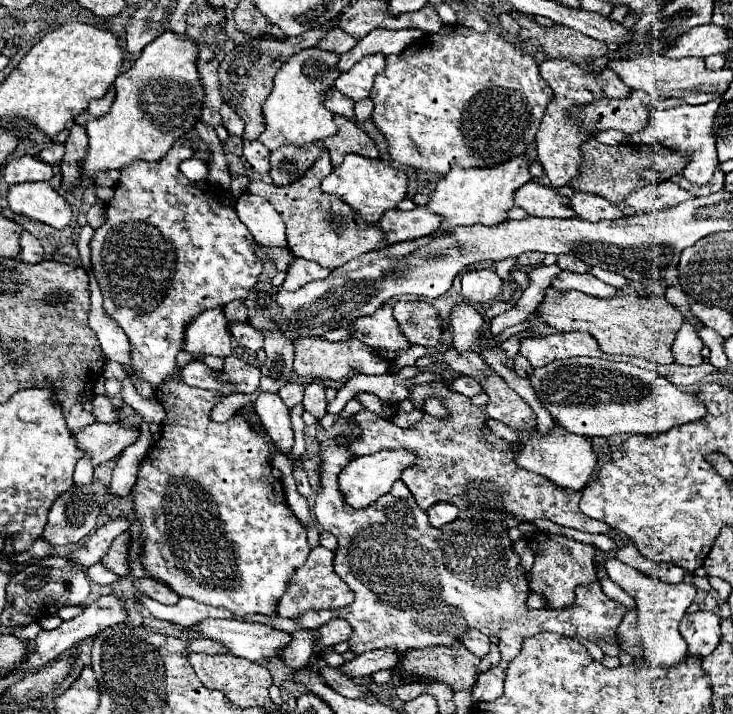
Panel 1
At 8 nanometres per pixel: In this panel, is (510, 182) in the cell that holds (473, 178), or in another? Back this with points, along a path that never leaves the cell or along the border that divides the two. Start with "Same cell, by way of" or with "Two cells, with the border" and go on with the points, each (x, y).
Same cell, by way of (491, 181)

